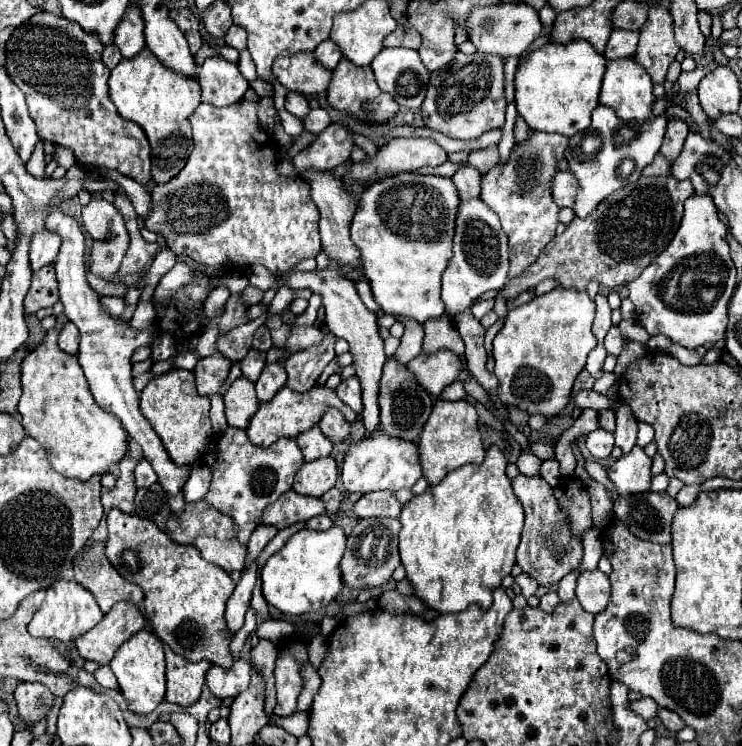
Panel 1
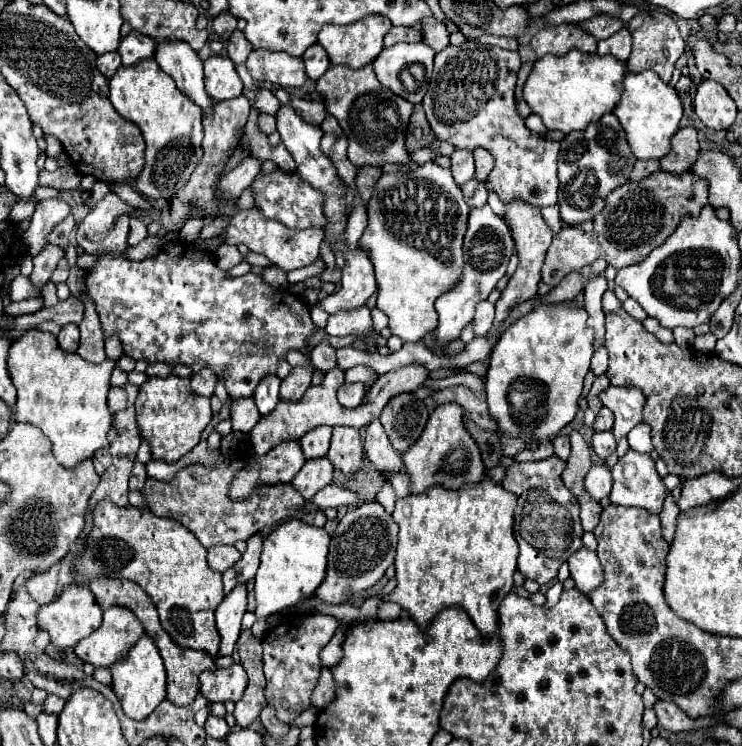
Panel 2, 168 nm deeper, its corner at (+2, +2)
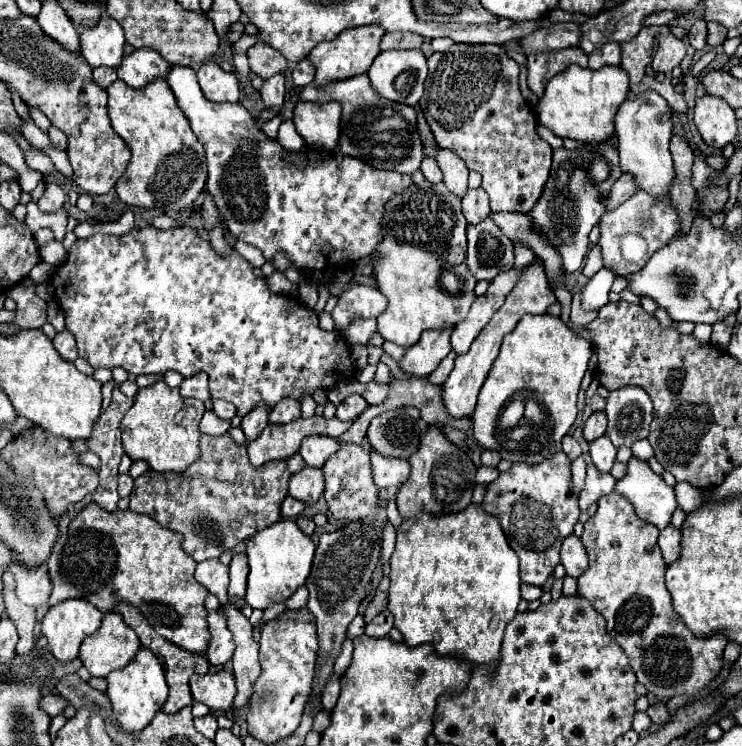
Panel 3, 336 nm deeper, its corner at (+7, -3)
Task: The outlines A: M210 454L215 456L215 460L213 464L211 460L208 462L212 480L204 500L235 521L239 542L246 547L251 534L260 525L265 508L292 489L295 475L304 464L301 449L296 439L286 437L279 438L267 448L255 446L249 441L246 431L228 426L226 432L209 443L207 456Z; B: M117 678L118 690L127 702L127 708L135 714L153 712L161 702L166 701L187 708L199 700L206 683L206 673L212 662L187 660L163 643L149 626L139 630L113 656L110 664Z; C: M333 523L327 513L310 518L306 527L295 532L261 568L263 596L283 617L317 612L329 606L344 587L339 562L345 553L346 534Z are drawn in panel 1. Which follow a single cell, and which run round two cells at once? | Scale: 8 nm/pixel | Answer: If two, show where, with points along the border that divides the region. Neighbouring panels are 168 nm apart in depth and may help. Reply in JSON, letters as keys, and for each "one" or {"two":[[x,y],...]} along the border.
{"A":"one","B":{"two":[[164,643],[165,672],[164,700]]},"C":{"two":[[333,526],[324,530],[306,527]]}}

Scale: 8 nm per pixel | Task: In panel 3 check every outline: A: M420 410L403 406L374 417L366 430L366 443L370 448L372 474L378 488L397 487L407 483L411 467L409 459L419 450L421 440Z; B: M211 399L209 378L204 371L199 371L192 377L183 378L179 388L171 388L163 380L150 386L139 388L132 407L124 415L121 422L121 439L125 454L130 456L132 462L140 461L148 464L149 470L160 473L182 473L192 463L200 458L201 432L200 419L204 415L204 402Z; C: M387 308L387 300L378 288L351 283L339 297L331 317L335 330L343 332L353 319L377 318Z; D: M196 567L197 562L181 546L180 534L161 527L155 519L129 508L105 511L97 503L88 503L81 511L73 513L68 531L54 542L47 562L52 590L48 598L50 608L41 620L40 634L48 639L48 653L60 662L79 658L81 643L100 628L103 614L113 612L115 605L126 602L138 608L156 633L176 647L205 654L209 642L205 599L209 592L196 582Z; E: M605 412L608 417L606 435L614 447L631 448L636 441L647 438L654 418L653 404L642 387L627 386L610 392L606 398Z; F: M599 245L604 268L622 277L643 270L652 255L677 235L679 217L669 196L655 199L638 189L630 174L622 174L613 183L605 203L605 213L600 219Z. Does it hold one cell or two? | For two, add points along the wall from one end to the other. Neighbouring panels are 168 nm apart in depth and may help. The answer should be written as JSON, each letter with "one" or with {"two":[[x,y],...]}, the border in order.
{"A":{"two":[[370,450],[373,449],[384,456],[408,460]]},"B":{"two":[[179,388],[178,391],[184,397],[197,398],[203,402]]},"C":"one","D":{"two":[[50,606],[69,598],[83,598],[102,614]]},"E":"one","F":{"two":[[637,188],[619,205],[612,210],[605,211]]}}

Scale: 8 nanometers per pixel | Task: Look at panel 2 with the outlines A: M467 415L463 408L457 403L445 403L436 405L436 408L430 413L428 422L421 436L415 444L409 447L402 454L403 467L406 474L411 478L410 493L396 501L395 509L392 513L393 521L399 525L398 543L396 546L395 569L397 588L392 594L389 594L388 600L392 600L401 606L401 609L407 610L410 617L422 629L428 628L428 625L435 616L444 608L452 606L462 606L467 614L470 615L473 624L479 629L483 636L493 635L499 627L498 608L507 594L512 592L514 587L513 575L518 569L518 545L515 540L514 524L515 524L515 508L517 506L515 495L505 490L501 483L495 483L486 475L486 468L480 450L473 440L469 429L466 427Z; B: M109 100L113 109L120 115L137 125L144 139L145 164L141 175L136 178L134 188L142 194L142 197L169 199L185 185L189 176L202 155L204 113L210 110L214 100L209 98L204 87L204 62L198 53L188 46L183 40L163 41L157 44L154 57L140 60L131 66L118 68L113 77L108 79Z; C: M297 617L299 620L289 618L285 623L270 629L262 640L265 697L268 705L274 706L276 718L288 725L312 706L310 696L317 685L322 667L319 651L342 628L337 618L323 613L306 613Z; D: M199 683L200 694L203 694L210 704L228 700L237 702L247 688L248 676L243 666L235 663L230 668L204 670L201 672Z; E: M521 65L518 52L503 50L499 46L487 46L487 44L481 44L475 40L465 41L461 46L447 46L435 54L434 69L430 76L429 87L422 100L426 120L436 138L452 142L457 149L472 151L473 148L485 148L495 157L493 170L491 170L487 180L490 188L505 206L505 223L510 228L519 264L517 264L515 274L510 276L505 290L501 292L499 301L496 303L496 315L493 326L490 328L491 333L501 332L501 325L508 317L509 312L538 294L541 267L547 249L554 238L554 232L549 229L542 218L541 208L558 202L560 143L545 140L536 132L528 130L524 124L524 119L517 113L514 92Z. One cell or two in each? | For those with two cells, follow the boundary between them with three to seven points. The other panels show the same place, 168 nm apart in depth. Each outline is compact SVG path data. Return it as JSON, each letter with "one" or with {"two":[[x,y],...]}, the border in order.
{"A":{"two":[[486,475],[476,482],[466,482],[457,488],[436,484],[420,493],[410,493]]},"B":{"two":[[154,56],[156,63],[173,80],[176,87],[188,96],[203,113]]},"C":"one","D":"one","E":{"two":[[503,201],[520,197],[540,208]]}}

